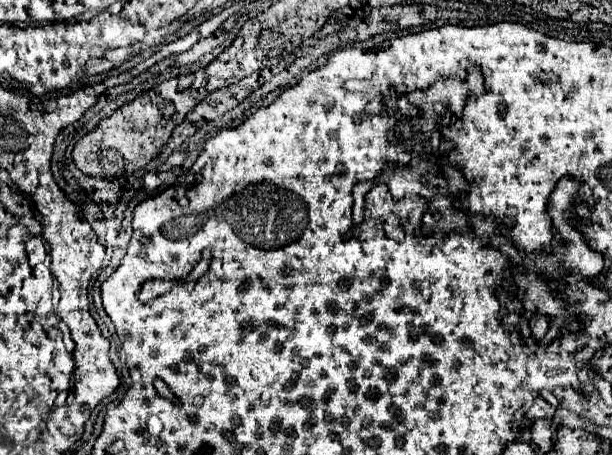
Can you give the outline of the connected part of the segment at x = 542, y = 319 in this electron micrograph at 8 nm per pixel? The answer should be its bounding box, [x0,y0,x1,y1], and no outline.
[531,313,549,341]

